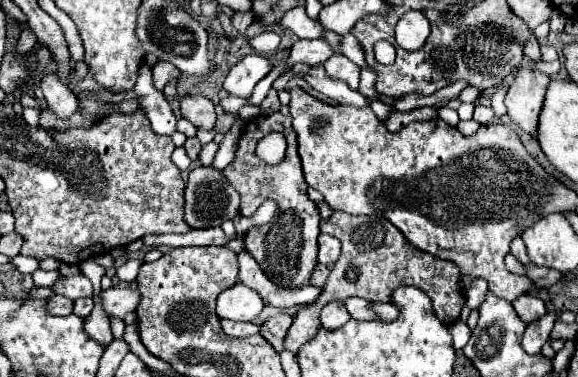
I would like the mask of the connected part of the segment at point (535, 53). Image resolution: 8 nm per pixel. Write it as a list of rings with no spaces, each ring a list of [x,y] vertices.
[[[532,35],[530,39],[525,41],[524,54],[525,56],[527,56],[528,58],[530,58],[535,62],[538,62],[541,60],[540,46],[535,35]]]

